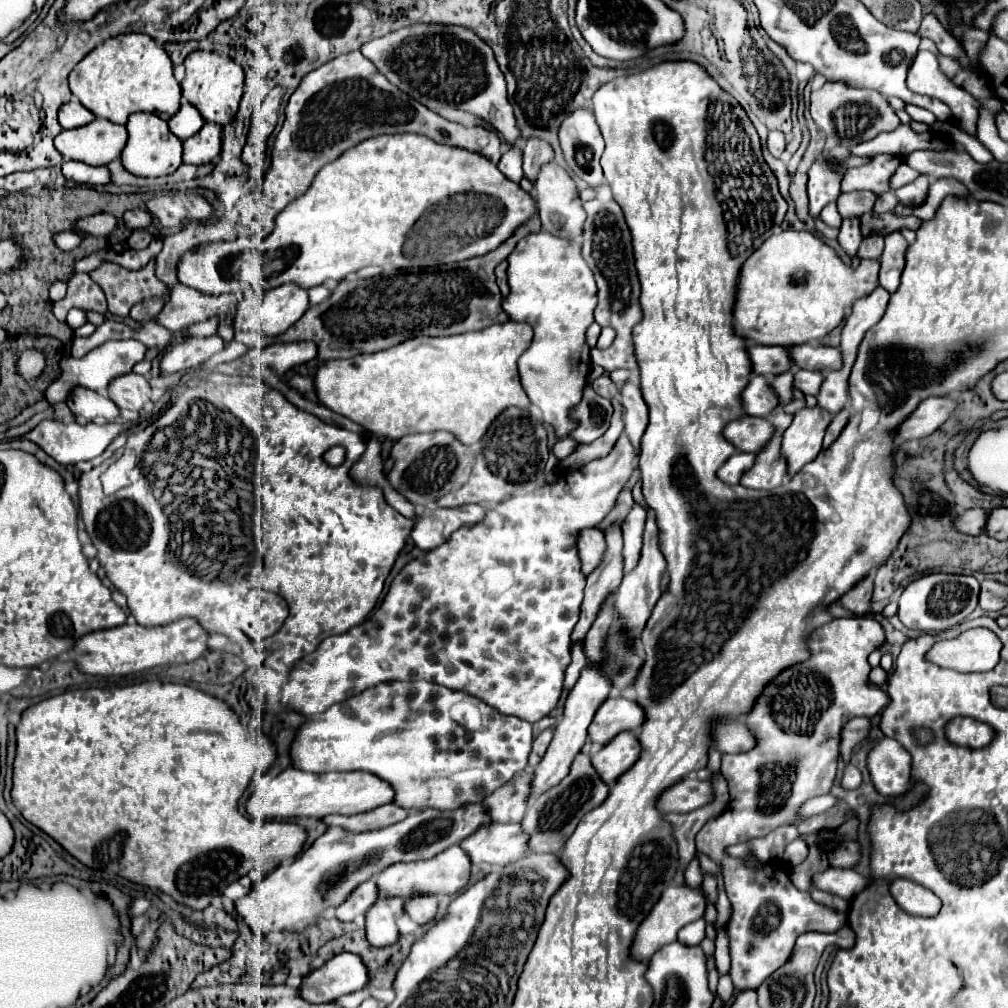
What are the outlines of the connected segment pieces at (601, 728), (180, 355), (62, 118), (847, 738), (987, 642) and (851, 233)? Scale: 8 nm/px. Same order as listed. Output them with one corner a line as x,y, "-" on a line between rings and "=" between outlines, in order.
608,698
596,712
596,716
592,718
592,726
588,728
588,738
590,742
594,744
600,744
604,746
608,740
612,740
614,736
618,736
620,732
624,730
630,730
630,732
638,732
640,726
644,724
644,710
634,702
634,700
628,700
628,698
=
210,336
204,340
184,340
184,344
172,346
172,350
162,358
160,368
164,374
174,374
180,370
196,368
210,356
220,352
226,342
220,336
=
76,98
62,104
58,112
58,122
62,128
78,128
84,124
90,124
94,118
96,116
88,108
84,108
=
854,718
842,730
842,758
850,760
850,754
856,744
860,744
870,734
870,720
868,718
=
974,628
954,640
942,640
928,652
928,660
958,672
986,672
998,664
1000,638
988,628
=
858,216
842,220
838,240
840,240
840,246
842,246
850,256
856,254
856,250
858,250
858,246
860,246
860,240
862,240
862,234
860,234
860,218
858,218

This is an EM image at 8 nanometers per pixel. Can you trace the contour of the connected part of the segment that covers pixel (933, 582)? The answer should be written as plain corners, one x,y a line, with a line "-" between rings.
928,574
910,582
900,600
898,616
902,624
910,630
922,632
942,632
960,622
964,622
978,604
980,582
974,576
952,576
952,574

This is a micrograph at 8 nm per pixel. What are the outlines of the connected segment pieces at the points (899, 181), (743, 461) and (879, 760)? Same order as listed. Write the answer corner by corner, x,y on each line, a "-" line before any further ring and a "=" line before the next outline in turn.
902,164
898,170
896,170
896,174
892,176
892,192
896,190
896,188
900,188
900,186
904,186
904,184
910,184
916,176
920,176
920,172
916,172
914,168
910,168
908,164
=
736,452
720,470
718,470
718,478
726,484
738,484
740,476
744,472
748,472
754,466
754,454
746,454
746,452
=
892,738
880,740
868,754
868,770
872,784
884,796
904,796
912,790
912,758
900,742

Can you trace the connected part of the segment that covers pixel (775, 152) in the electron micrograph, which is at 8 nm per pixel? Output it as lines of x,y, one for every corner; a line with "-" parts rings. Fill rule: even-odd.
774,130
774,132
768,134
768,150
772,152
772,156
778,158
784,152
784,146
786,146
786,142
784,142
784,134
782,132

